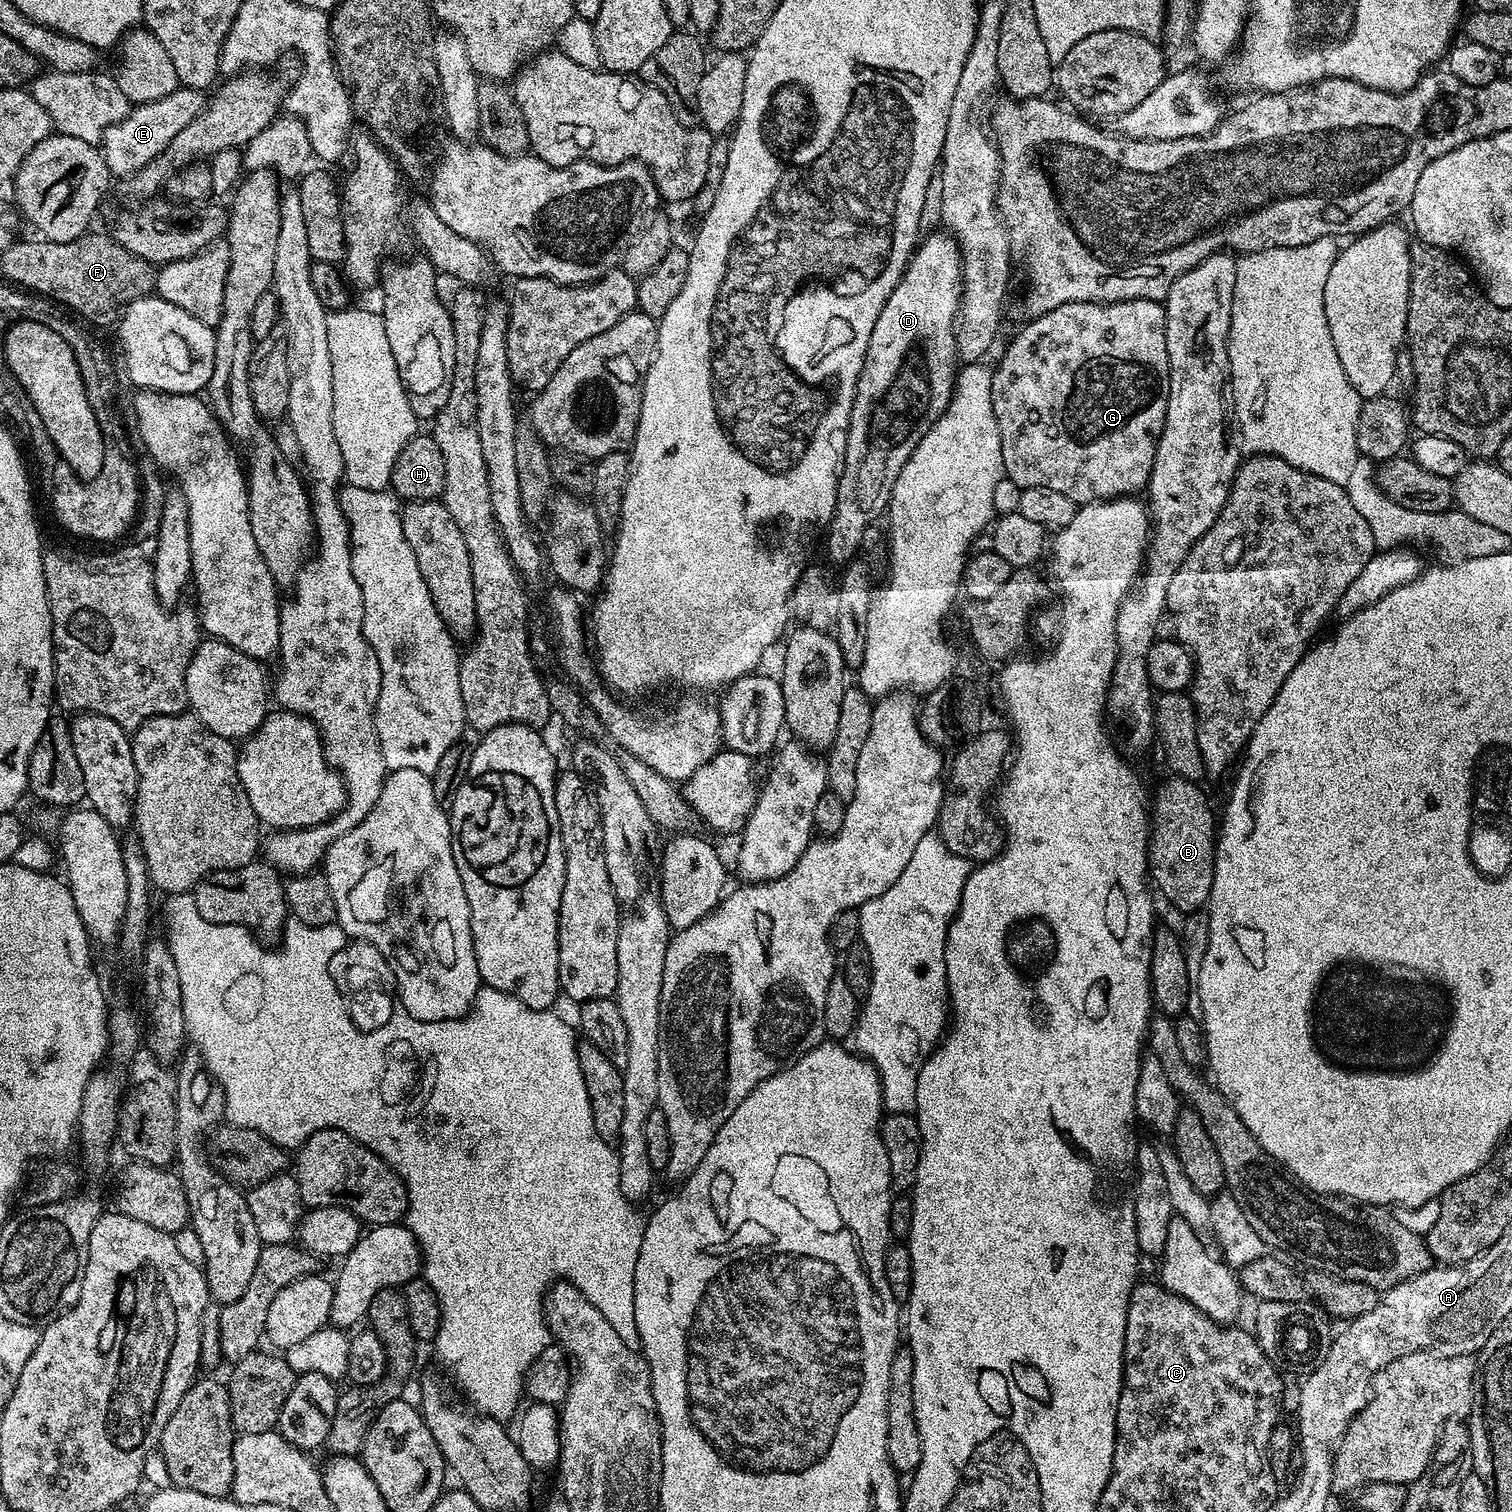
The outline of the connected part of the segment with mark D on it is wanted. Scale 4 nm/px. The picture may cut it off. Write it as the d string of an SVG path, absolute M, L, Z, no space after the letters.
M940 230L925 235L919 241L908 267L901 274L900 281L894 286L890 298L886 298L882 314L878 314L878 322L874 322L874 330L866 346L864 365L854 394L854 406L850 410L850 426L842 457L836 506L832 521L826 529L828 556L832 560L848 562L859 553L856 551L859 550L868 527L888 511L894 482L898 482L902 466L908 461L910 454L914 454L918 442L922 442L922 438L932 429L934 422L938 422L938 418L952 401L958 371L954 325L963 292L964 266L956 241Z

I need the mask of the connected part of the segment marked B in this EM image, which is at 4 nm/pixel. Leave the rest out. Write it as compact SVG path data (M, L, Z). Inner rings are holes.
M1168 778L1168 781L1161 786L1160 789L1155 789L1154 792L1154 807L1150 812L1150 845L1148 848L1148 863L1150 865L1150 876L1160 887L1160 892L1173 904L1176 908L1181 908L1184 914L1189 914L1197 910L1203 909L1207 905L1210 894L1212 893L1212 883L1214 882L1214 866L1216 865L1216 841L1218 839L1218 816L1212 813L1212 808L1208 805L1208 796L1200 789L1201 785L1195 780L1181 780L1179 778Z

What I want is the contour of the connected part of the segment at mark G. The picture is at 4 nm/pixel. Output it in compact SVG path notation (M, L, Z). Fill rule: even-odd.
M1123 300L1113 304L1070 302L1029 321L1029 324L1009 342L1008 349L1001 354L1000 361L992 368L990 391L994 402L994 418L998 422L1002 442L1005 477L1009 481L1012 479L1020 490L1030 486L1046 486L1046 490L1058 490L1058 494L1066 494L1066 498L1073 500L1077 506L1143 493L1147 489L1154 466L1154 454L1158 450L1158 438L1162 434L1168 405L1168 355L1163 303L1158 300Z

